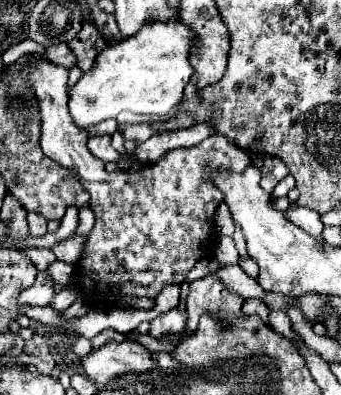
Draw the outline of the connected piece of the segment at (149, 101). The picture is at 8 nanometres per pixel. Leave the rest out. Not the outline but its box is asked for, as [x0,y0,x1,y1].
[69,19,197,129]

